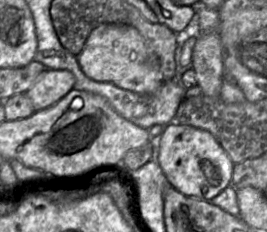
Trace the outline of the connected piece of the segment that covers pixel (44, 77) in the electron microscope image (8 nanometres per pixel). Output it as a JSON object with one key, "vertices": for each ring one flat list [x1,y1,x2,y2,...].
{"vertices":[[45,70,25,93,35,111,46,109,74,89,75,77,68,70]]}

